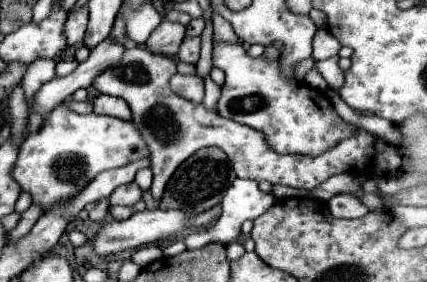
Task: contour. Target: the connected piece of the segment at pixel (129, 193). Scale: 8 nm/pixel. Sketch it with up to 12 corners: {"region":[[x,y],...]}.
{"region":[[136,182],[116,188],[108,200],[130,206],[142,198]]}

